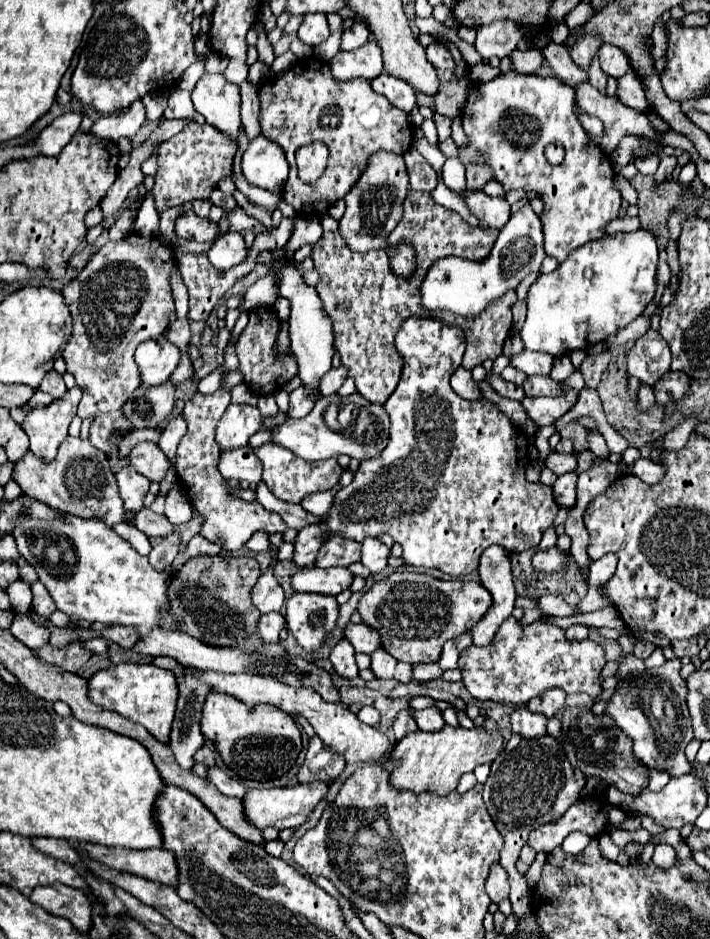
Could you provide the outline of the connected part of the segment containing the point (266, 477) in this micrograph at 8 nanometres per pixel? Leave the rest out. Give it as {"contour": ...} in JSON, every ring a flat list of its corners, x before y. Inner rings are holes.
{"contour":[[273,442,263,444,261,448,255,450,255,456,261,460,263,464,263,482,267,484,267,488,281,500,285,502,301,502,307,494,313,492,321,492,321,490,331,490,339,476,345,472,335,460,323,460,323,462,307,462,299,456,295,456,293,452,289,452,287,448,279,448]]}

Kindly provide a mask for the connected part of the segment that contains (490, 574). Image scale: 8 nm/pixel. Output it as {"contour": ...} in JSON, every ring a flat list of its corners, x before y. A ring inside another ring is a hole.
{"contour":[[489,546,483,552,479,561,481,584,491,592,493,604,485,614,483,620,473,626,473,644,489,646,497,628,503,624,505,618,513,612,515,602,515,586,511,576,511,560,505,554,503,546]]}

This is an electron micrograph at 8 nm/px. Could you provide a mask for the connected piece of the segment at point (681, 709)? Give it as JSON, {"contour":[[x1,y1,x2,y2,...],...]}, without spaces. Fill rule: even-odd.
{"contour":[[673,658,661,668,633,672,629,678,621,678,615,686,615,694,605,706,605,714,633,740,633,754,647,766,665,770,671,776,683,776,691,772,691,764,683,750,693,740,693,730,685,704,687,684,679,676,679,668,681,660]]}

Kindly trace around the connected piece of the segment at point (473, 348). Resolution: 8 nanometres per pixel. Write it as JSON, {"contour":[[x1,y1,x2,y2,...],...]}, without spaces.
{"contour":[[515,292,505,294,493,306,487,306,479,318,471,318,469,322,461,320,461,330,465,332,467,350,463,356,463,368,473,370,487,358,495,358,501,354,503,342,511,332,511,306,515,304]]}

